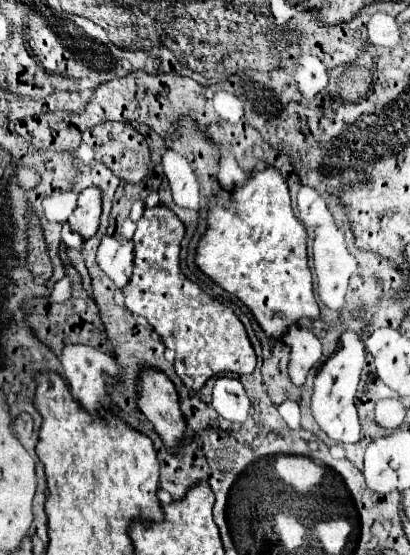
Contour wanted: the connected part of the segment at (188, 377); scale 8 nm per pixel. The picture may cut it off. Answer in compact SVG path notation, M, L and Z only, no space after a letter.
M156 206L152 210L146 210L142 218L136 222L136 234L132 238L134 242L134 274L130 282L122 288L124 294L124 306L138 316L144 316L148 324L160 334L166 348L176 352L174 358L174 370L180 376L180 380L190 390L200 390L208 378L234 372L234 374L252 374L256 368L256 354L248 340L248 334L244 330L244 324L240 318L232 312L232 308L222 306L218 300L204 298L200 288L188 280L180 270L180 244L186 234L186 226L182 220L176 218L176 214L164 206Z

